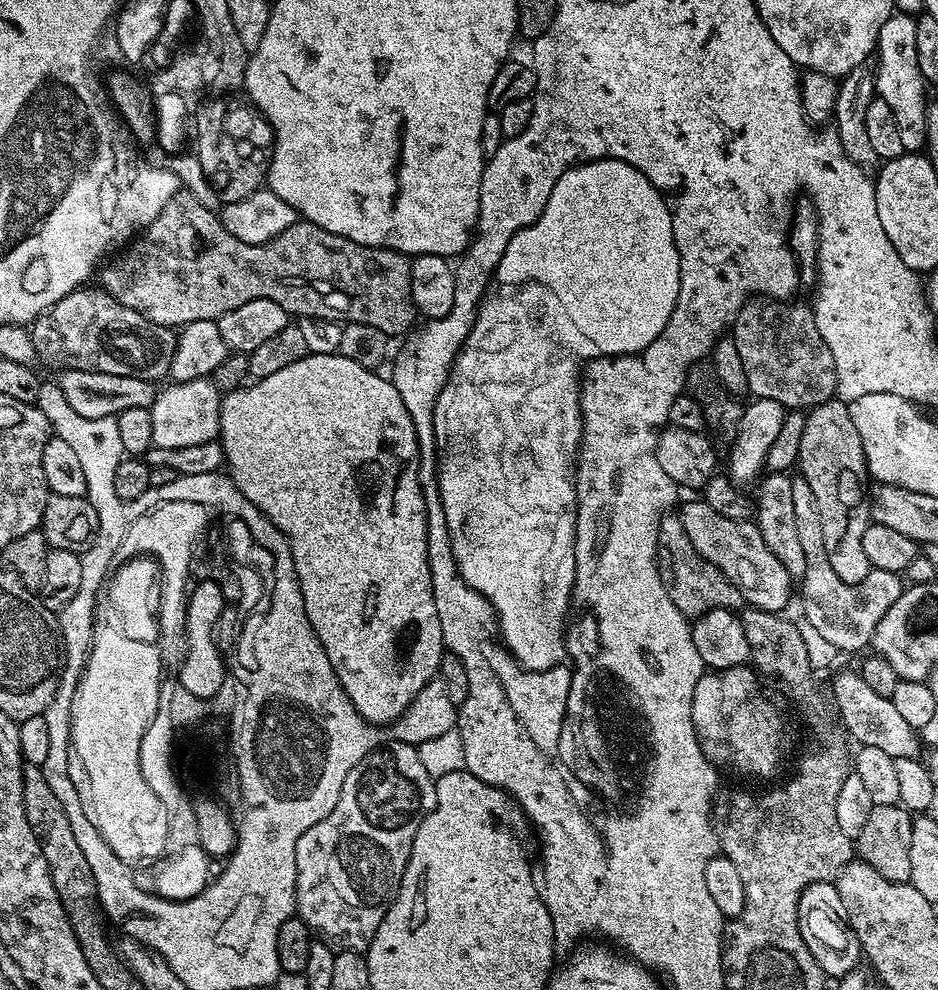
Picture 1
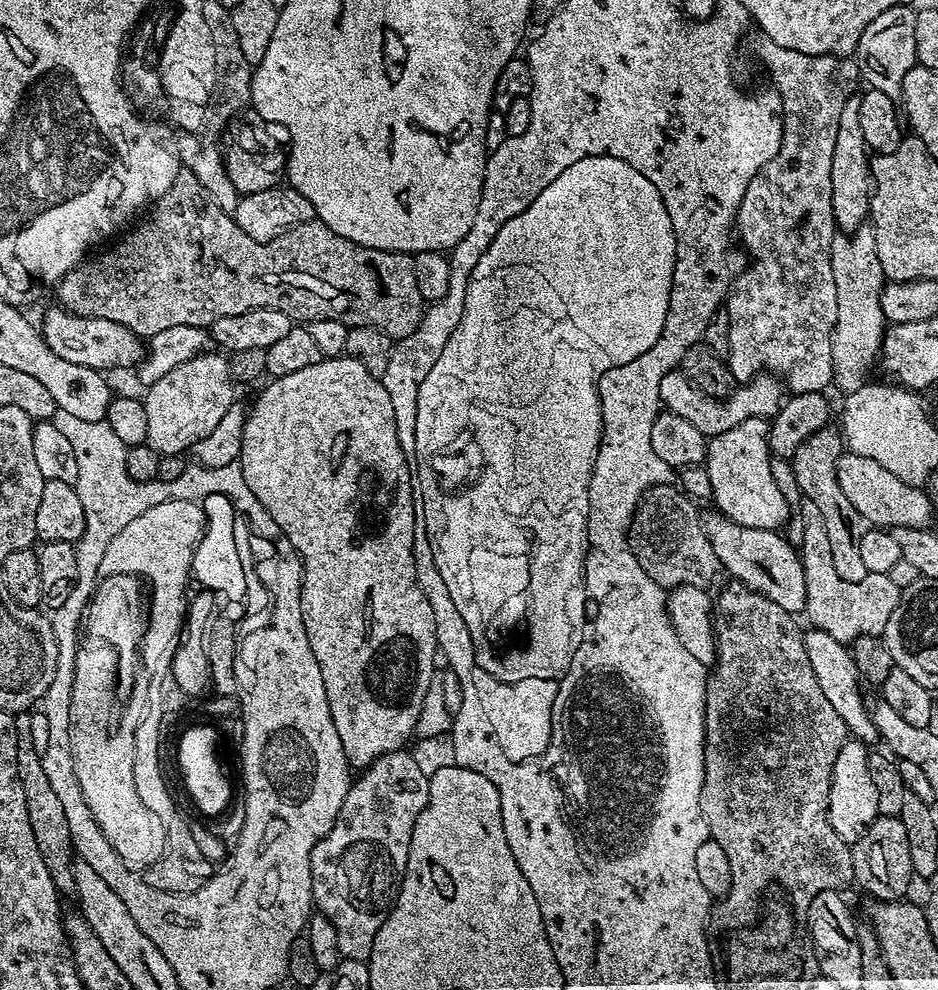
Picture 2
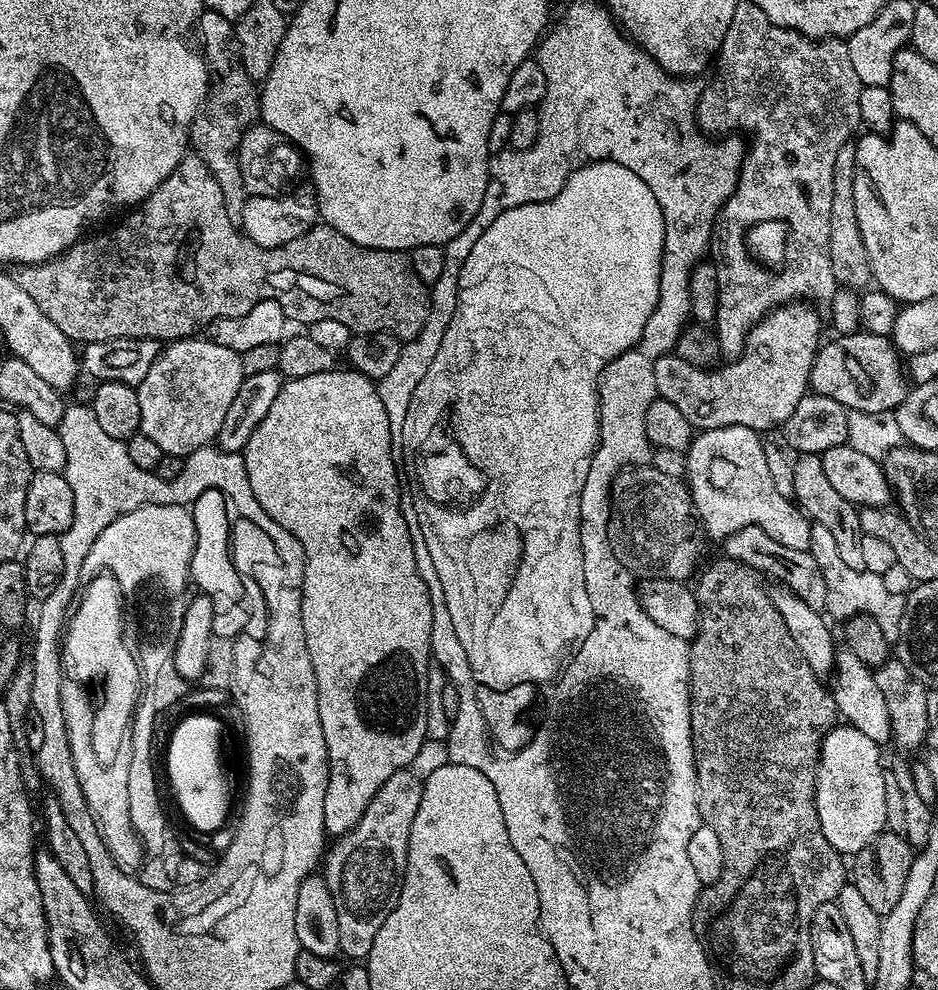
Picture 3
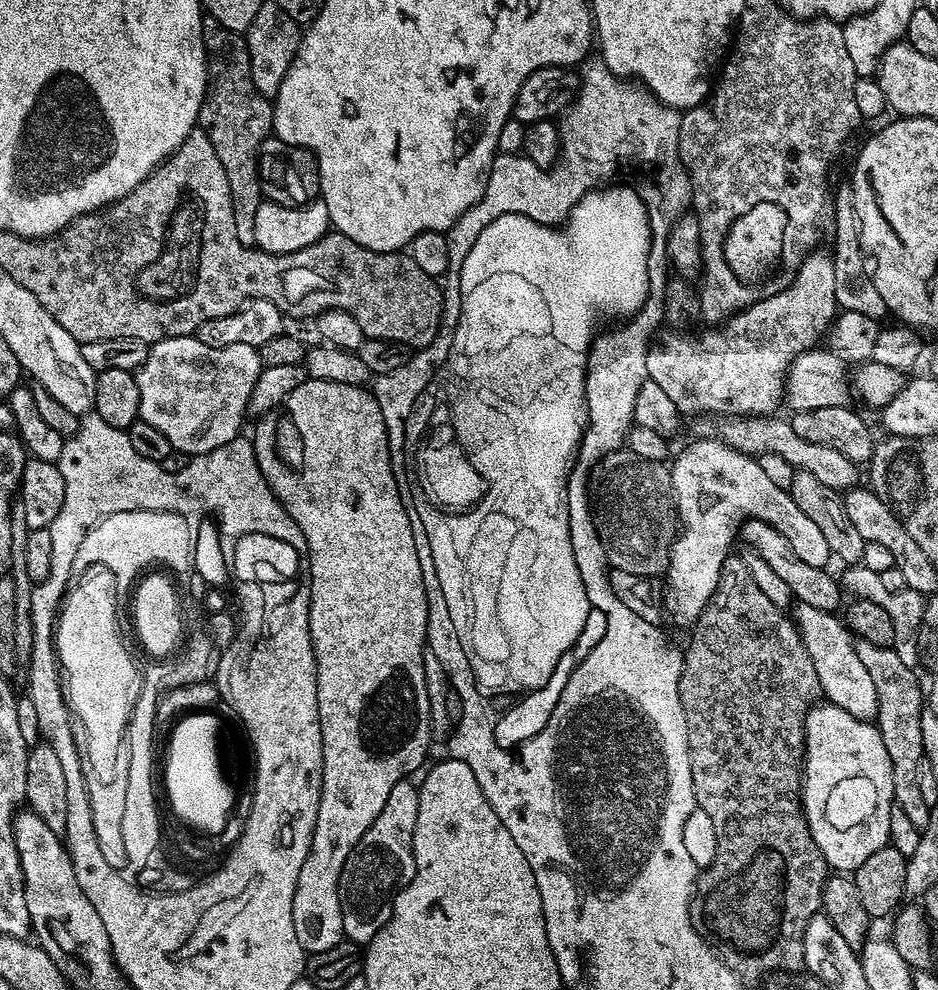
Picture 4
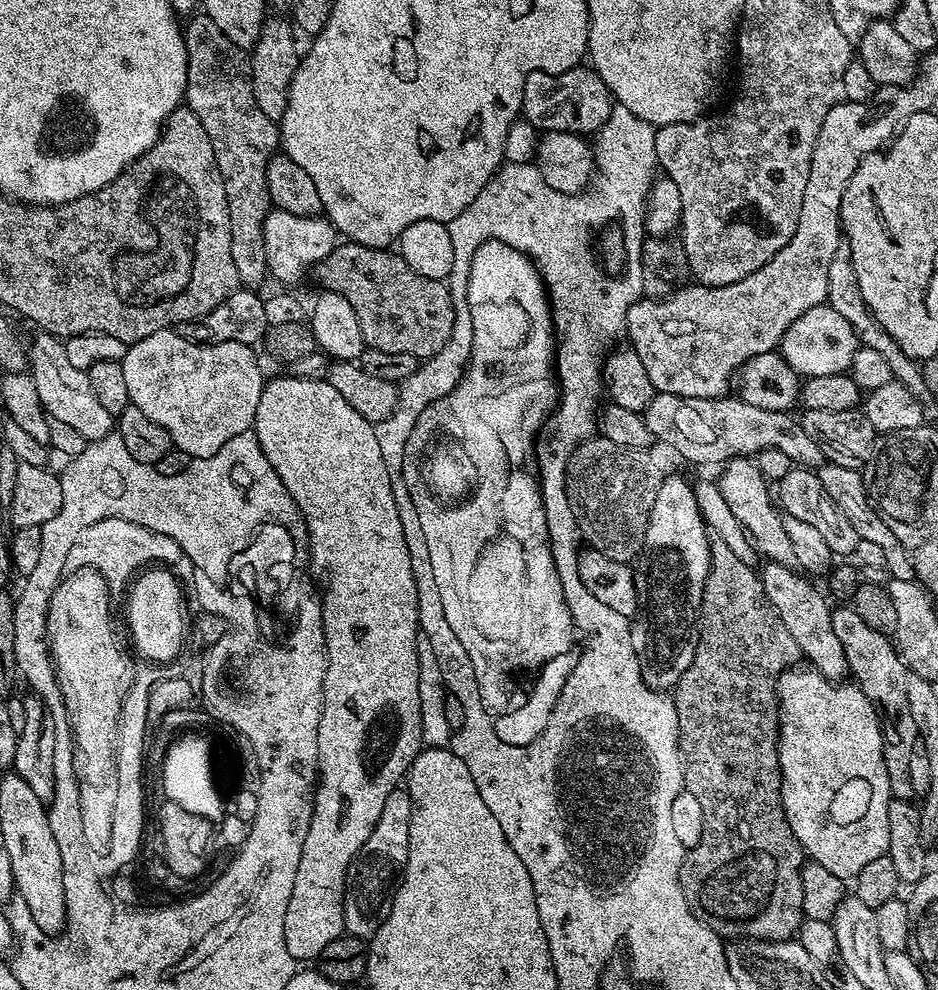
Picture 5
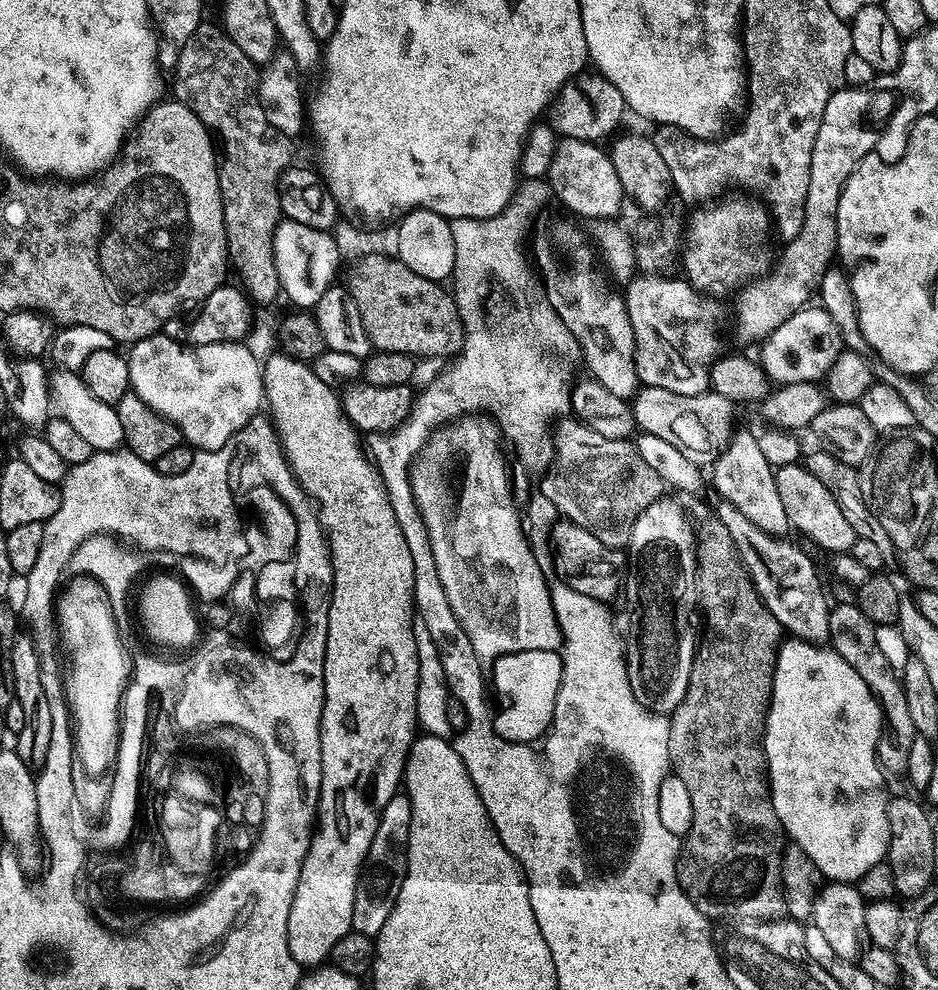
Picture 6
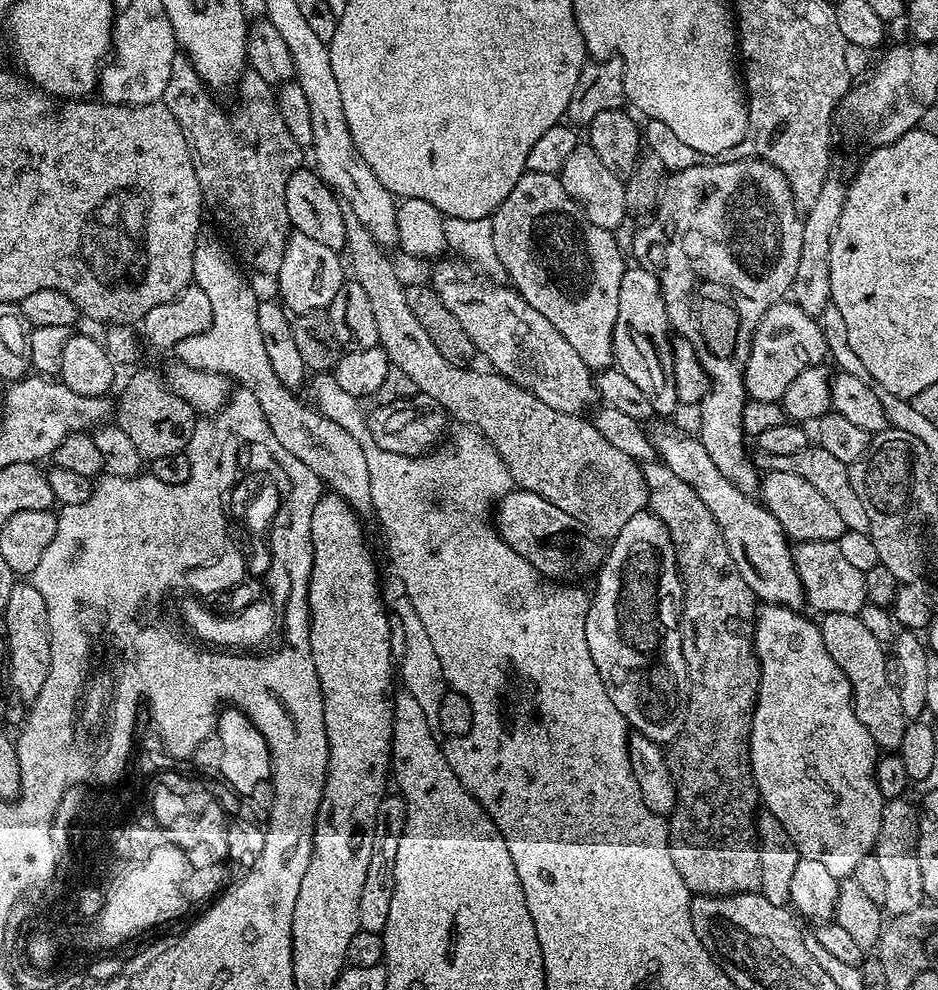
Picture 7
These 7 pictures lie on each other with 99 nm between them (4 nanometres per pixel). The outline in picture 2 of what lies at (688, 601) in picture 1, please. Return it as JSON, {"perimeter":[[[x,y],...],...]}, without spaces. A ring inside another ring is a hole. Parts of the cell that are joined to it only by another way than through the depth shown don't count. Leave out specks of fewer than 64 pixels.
{"perimeter":[[[675,483],[671,484],[660,484],[654,485],[652,488],[646,490],[644,495],[640,497],[640,503],[636,505],[634,509],[634,519],[630,524],[630,539],[636,543],[636,551],[640,555],[640,566],[642,570],[646,572],[658,584],[658,586],[664,588],[665,590],[671,590],[674,588],[681,588],[684,585],[692,585],[695,588],[703,588],[707,589],[709,587],[708,583],[711,582],[712,579],[715,578],[716,575],[721,575],[722,569],[720,563],[718,562],[718,558],[714,554],[714,546],[710,546],[710,542],[706,538],[706,534],[704,533],[704,525],[702,523],[702,512],[701,509],[694,503],[691,495],[682,493],[676,489],[677,485]]]}

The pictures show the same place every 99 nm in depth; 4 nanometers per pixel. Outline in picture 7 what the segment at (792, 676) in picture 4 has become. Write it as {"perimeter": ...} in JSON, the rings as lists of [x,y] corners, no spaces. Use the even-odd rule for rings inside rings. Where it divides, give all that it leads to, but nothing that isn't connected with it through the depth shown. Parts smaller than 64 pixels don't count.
{"perimeter":[[[648,462],[643,465],[644,481],[648,487],[648,508],[652,515],[664,523],[670,534],[670,542],[676,551],[676,564],[680,567],[680,578],[684,582],[684,603],[682,605],[682,650],[688,667],[688,709],[684,719],[684,729],[679,736],[672,741],[667,749],[668,766],[672,769],[672,775],[676,777],[676,805],[672,815],[667,817],[668,845],[670,846],[670,858],[674,862],[674,870],[682,874],[682,882],[686,882],[689,893],[697,896],[733,896],[739,892],[755,892],[760,886],[760,854],[756,842],[756,818],[758,805],[761,803],[760,792],[752,777],[752,763],[750,762],[750,750],[748,739],[752,729],[752,711],[756,708],[756,692],[760,688],[760,660],[756,657],[754,637],[756,634],[756,613],[758,601],[756,595],[746,586],[746,578],[738,574],[738,566],[734,566],[734,558],[730,558],[730,550],[726,546],[726,540],[719,530],[718,522],[713,514],[706,508],[705,503],[698,494],[690,488],[689,483],[682,482],[673,470],[661,462]]]}

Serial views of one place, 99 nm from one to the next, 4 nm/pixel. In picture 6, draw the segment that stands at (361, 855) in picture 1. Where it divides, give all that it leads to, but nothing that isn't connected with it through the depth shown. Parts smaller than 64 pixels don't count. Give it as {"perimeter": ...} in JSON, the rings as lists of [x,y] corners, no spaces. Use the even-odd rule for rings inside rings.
{"perimeter":[[[397,794],[380,811],[374,842],[370,842],[368,857],[364,859],[364,867],[360,870],[360,881],[354,894],[352,931],[375,938],[382,926],[386,926],[386,918],[390,918],[394,902],[398,902],[398,890],[402,890],[402,882],[406,876],[409,838],[410,798],[406,794]]]}

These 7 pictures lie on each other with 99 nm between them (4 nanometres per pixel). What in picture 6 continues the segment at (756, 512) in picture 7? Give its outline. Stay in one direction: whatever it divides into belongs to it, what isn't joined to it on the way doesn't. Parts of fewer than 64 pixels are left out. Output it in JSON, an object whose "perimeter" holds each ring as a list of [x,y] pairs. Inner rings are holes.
{"perimeter":[[[719,499],[714,507],[734,541],[744,569],[758,590],[760,601],[767,606],[770,614],[774,614],[781,629],[800,640],[827,641],[830,603],[824,597],[815,562],[798,545],[791,544],[788,538],[773,536],[756,526],[733,503]]]}

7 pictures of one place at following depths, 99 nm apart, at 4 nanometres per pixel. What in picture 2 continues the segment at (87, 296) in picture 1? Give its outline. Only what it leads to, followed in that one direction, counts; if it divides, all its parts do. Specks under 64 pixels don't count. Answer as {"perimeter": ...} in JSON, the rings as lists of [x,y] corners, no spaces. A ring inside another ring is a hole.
{"perimeter":[[[53,306],[45,314],[42,335],[46,346],[50,346],[58,358],[97,370],[116,367],[131,369],[146,352],[145,341],[126,330],[126,326],[118,326],[118,322],[106,322],[106,318],[79,316],[59,306]]]}

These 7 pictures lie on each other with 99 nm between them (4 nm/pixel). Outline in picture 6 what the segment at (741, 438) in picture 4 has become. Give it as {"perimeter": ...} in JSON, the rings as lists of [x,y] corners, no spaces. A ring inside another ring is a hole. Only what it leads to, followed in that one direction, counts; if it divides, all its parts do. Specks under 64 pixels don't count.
{"perimeter":[[[641,385],[631,405],[639,431],[665,439],[699,468],[714,464],[730,439],[728,419],[732,416],[734,404],[717,392],[709,390],[698,395],[678,395],[661,387]]]}

